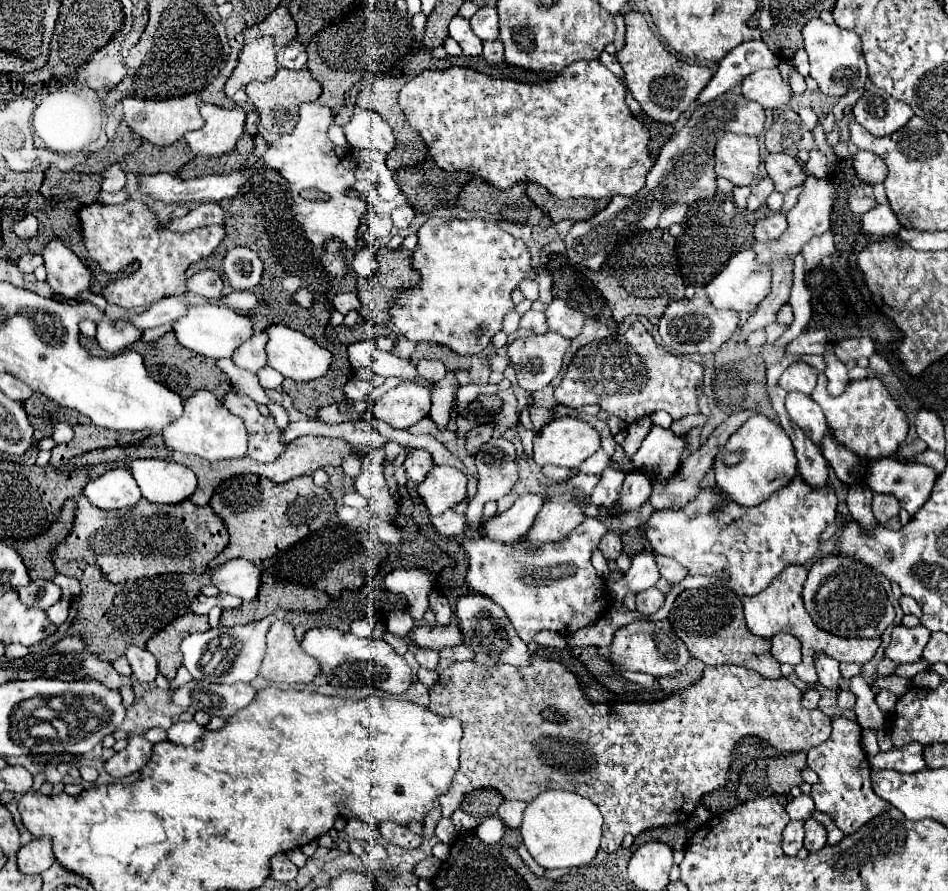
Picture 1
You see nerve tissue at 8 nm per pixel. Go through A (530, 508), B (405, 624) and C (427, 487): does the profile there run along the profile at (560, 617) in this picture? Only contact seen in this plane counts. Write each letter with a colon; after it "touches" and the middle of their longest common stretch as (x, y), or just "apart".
A: touches (496, 542)
B: apart
C: touches (442, 512)

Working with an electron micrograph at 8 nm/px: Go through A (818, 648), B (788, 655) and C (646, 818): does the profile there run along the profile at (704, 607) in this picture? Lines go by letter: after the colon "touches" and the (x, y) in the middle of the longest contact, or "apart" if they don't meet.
A: touches (747, 625)
B: touches (771, 653)
C: touches (745, 668)

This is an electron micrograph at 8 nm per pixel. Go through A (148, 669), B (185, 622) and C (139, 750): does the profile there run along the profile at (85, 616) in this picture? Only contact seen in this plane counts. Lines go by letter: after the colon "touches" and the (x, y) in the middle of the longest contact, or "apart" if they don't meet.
A: touches (133, 645)
B: touches (164, 626)
C: apart

